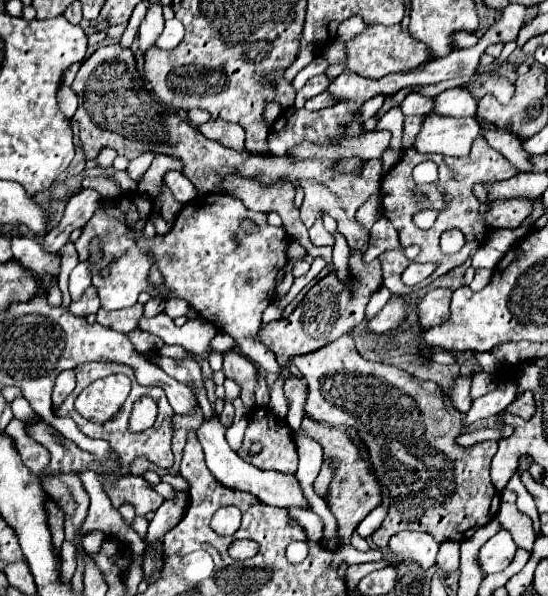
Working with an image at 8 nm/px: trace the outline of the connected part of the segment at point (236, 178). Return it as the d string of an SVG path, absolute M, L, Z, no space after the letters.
M227 175L220 184L221 192L241 199L247 209L253 211L277 211L287 227L287 233L299 241L303 247L311 247L307 227L299 219L299 209L293 207L295 189L287 183L277 183L273 187L265 187L255 183L253 179L241 175Z

